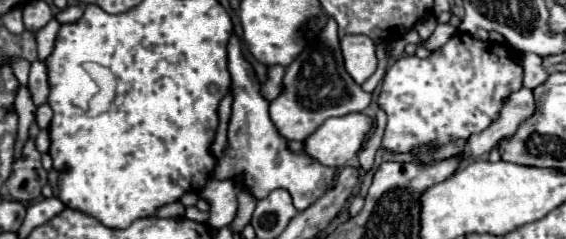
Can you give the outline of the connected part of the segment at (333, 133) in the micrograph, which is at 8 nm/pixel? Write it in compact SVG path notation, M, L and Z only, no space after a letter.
M349 113L327 119L307 141L305 153L319 163L341 169L353 159L373 127L373 119L365 113Z

